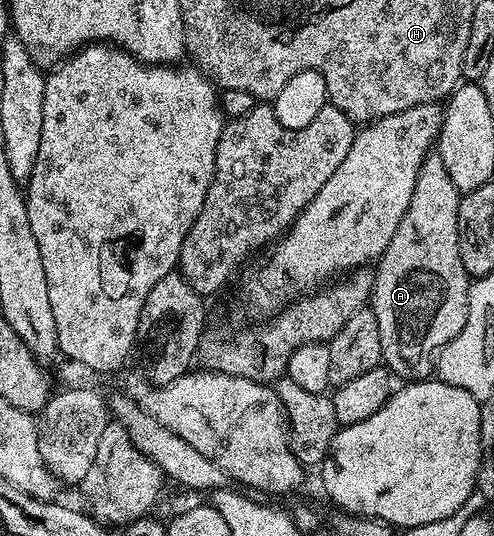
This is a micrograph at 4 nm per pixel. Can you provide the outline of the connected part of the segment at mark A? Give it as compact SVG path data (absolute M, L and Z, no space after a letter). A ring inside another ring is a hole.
M436 154L426 156L417 175L411 206L407 206L407 214L403 214L403 222L399 222L399 230L395 230L395 238L391 238L387 250L375 264L371 307L379 326L381 358L384 367L394 377L402 376L405 382L430 379L435 372L437 356L449 345L450 340L457 337L467 322L471 277L463 270L463 262L459 258L457 231L461 197L462 193L458 192L455 182L451 182L447 175L443 158Z

